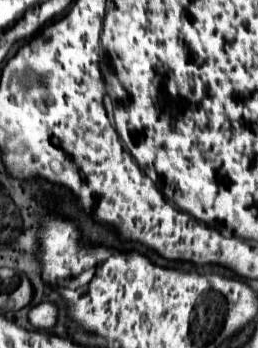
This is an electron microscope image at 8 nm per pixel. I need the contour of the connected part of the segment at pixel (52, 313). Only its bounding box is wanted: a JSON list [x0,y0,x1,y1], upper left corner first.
[29,303,59,329]

